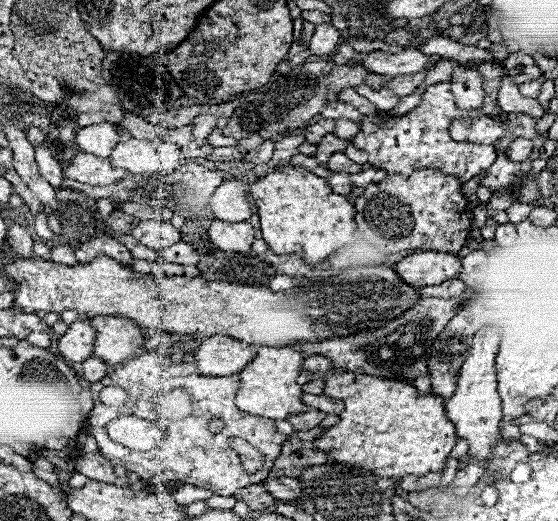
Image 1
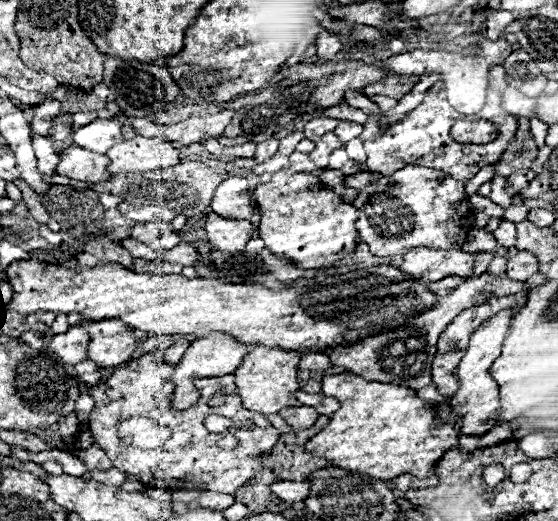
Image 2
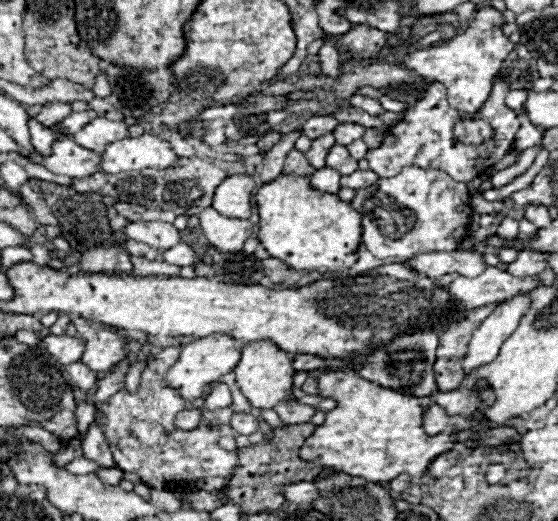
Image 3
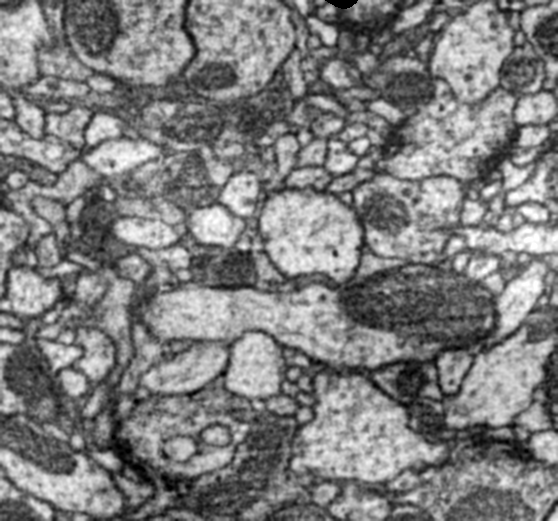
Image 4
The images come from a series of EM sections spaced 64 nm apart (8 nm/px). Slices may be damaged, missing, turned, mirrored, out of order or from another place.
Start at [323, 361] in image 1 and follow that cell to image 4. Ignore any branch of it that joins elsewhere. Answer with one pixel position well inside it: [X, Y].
[296, 360]

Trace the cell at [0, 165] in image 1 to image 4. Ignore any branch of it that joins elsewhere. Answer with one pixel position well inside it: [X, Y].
[16, 180]

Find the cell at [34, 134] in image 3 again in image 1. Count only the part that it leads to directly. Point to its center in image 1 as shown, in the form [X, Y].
[52, 172]

